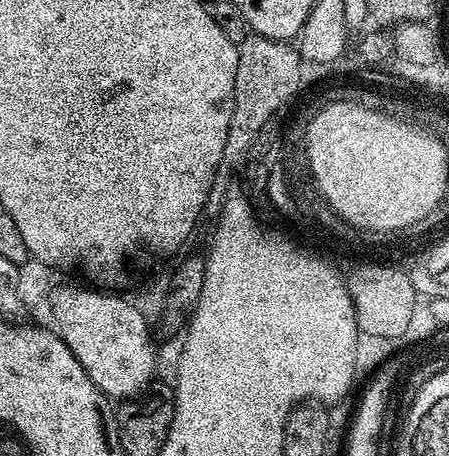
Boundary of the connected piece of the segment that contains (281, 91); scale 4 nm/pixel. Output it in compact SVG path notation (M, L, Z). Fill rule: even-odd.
M249 34L238 45L235 74L237 100L233 103L233 114L227 132L227 144L223 150L221 172L217 176L217 182L215 182L215 188L211 192L211 200L209 200L209 212L211 214L215 214L221 206L225 180L236 175L237 166L246 160L251 146L258 138L261 130L271 118L274 119L279 114L277 106L295 90L297 80L299 80L299 70L297 58L291 50L269 44L260 35Z

